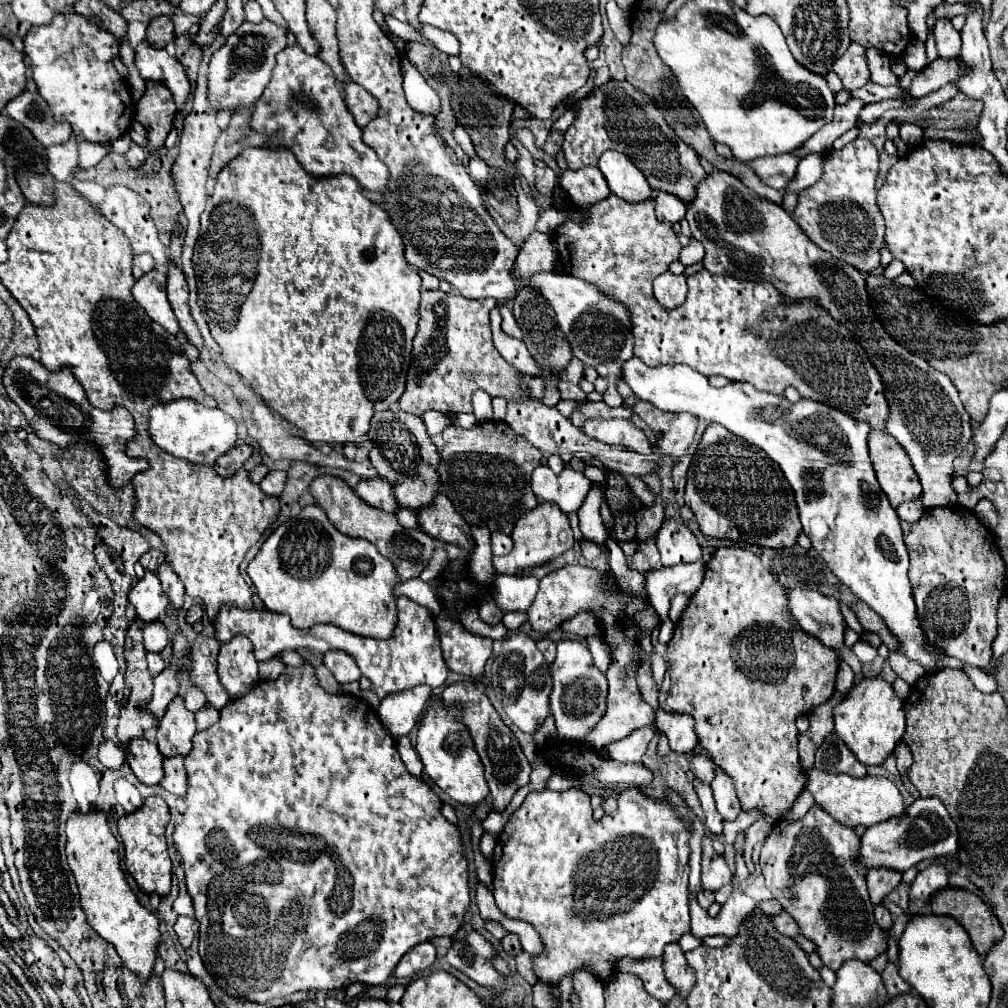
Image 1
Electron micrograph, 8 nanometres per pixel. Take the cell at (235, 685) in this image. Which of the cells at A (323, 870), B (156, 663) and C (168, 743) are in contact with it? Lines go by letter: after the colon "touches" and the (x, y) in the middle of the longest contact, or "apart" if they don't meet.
A: touches (246, 693)
B: apart
C: apart

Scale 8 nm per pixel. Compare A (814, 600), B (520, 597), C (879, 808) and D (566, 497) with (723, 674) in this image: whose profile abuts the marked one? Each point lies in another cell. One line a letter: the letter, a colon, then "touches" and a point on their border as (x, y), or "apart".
A: touches (802, 629)
B: apart
C: touches (806, 778)
D: apart

